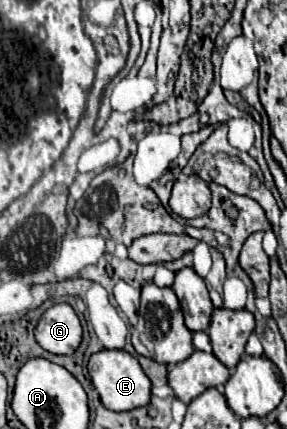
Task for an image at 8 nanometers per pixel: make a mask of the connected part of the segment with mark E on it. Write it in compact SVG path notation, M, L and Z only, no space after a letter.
M100 350L90 356L88 372L92 378L94 388L100 394L100 402L114 412L128 412L140 406L150 404L150 380L140 368L138 360L130 356L126 350Z

